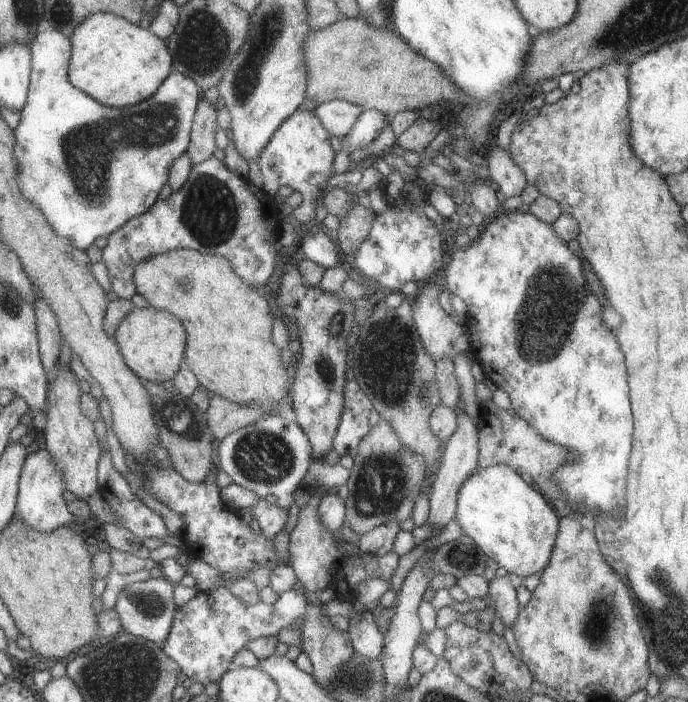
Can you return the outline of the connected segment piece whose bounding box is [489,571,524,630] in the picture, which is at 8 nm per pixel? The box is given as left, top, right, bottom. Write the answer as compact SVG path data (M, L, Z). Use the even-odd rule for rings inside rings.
M505 571L496 573L489 583L489 594L496 607L496 612L505 626L513 630L518 612L523 603L523 594L512 586L510 578Z

